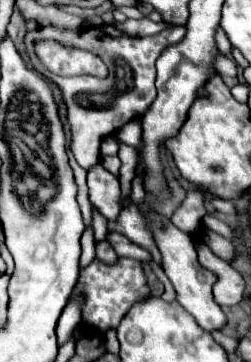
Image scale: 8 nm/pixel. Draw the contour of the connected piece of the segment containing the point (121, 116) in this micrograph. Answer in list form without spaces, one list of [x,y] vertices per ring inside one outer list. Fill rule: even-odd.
[[[40,27],[34,31],[28,31],[24,37],[26,53],[34,65],[36,71],[40,71],[44,77],[54,81],[58,89],[62,91],[62,99],[68,109],[68,123],[70,123],[70,149],[78,161],[80,167],[90,169],[100,161],[100,139],[106,135],[116,133],[122,125],[126,125],[130,119],[144,115],[144,111],[150,107],[150,103],[156,99],[156,59],[160,57],[162,49],[178,43],[186,35],[186,27],[168,27],[156,35],[150,37],[132,37],[124,31],[116,31],[116,35],[110,35],[106,29],[64,29],[64,27]],[[38,39],[56,39],[60,43],[80,47],[86,51],[92,51],[98,55],[106,67],[110,69],[106,79],[92,79],[92,77],[58,77],[44,69],[38,59],[34,57],[32,43]]]

